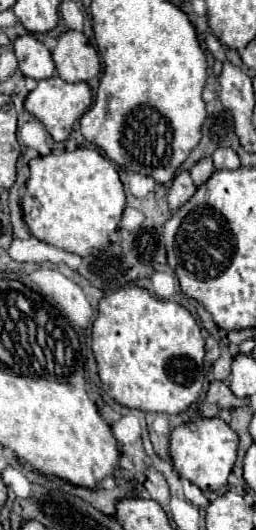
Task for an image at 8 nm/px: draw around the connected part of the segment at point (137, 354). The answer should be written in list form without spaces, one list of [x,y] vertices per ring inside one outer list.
[[[133,285],[103,297],[97,311],[93,353],[103,391],[113,401],[139,411],[175,415],[199,399],[205,381],[205,339],[183,305],[157,299],[147,289]]]

